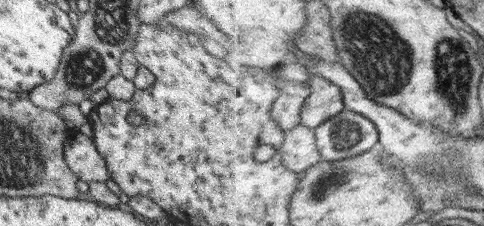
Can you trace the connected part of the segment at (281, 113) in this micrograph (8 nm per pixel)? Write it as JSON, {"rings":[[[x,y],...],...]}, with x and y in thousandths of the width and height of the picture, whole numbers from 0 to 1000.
{"rings":[[[605,376],[581,412],[560,487],[566,531],[591,580],[624,544],[624,482],[645,385]]]}

